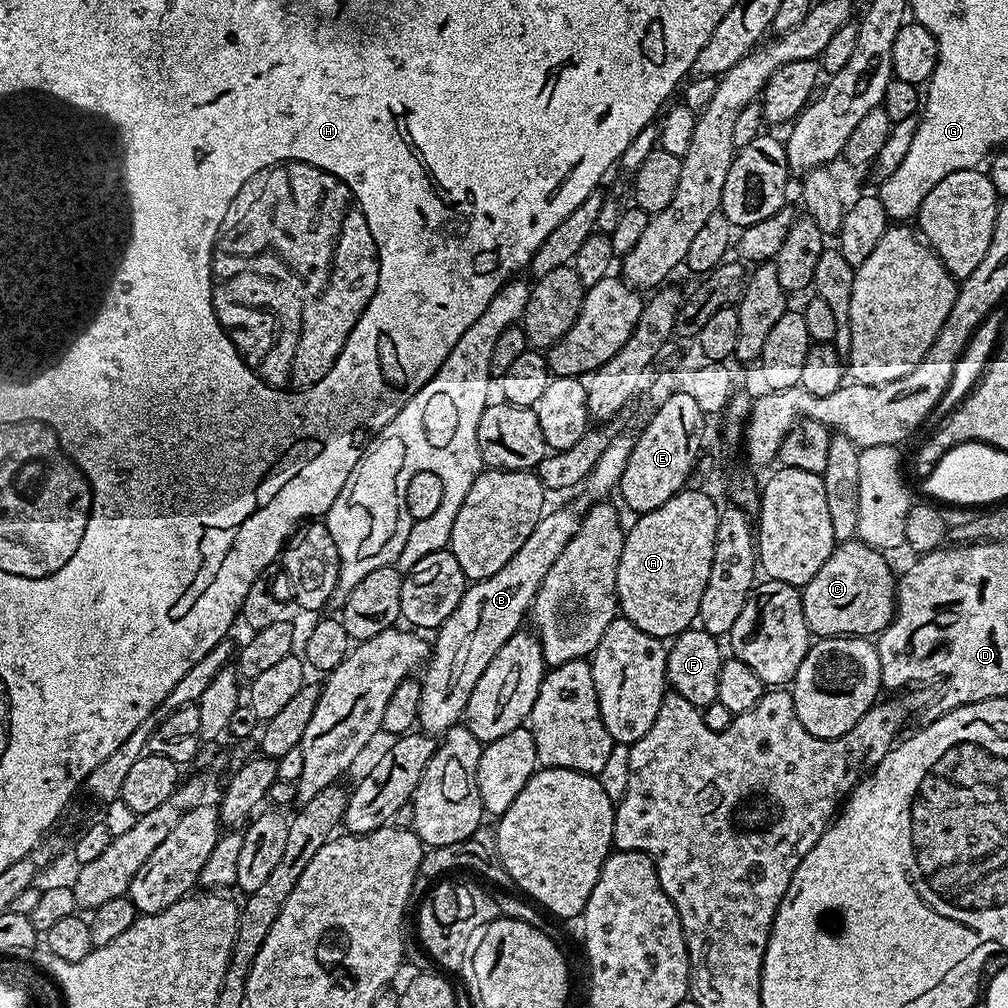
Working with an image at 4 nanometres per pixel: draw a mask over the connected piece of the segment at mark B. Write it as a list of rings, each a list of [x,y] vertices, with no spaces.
[[[628,434],[615,437],[583,480],[584,496],[562,505],[561,508],[554,509],[553,512],[552,509],[545,511],[538,526],[534,526],[534,530],[530,530],[530,538],[526,538],[526,542],[522,542],[518,554],[514,554],[514,558],[510,558],[510,562],[506,562],[506,566],[502,566],[502,570],[498,570],[498,574],[490,574],[490,578],[469,583],[465,587],[462,602],[458,602],[454,614],[450,614],[450,618],[446,618],[446,622],[441,624],[435,633],[435,636],[437,635],[436,644],[434,640],[426,667],[423,669],[425,672],[420,680],[422,702],[420,703],[420,719],[418,721],[419,727],[423,731],[429,734],[443,734],[464,720],[464,711],[470,702],[470,694],[474,690],[474,686],[478,686],[478,678],[482,678],[482,670],[486,670],[486,666],[490,666],[490,658],[494,658],[494,654],[498,654],[498,650],[502,650],[502,646],[506,646],[508,639],[515,632],[521,631],[523,624],[520,623],[523,620],[525,623],[526,617],[529,615],[534,598],[542,586],[542,578],[546,578],[546,574],[550,574],[550,566],[556,561],[558,554],[562,554],[562,550],[566,550],[570,538],[578,532],[578,526],[584,521],[588,509],[592,507],[594,502],[607,501],[608,495],[611,492],[613,495],[619,489],[622,470],[626,470],[626,462],[630,462],[632,441],[633,437]]]

